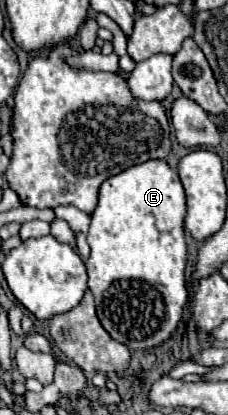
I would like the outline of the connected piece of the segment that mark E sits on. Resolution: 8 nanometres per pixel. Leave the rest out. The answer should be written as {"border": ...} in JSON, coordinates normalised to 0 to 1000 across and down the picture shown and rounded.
{"border":[[[654,386],[601,395],[461,434],[434,458],[434,492],[399,516],[399,545],[382,559],[382,583],[399,593],[399,612],[373,631],[390,660],[390,699],[417,713],[443,786],[487,805],[487,814],[539,824],[575,843],[654,843],[706,834],[750,814],[785,771],[803,766],[803,737],[820,733],[820,689],[811,689],[820,583],[803,559],[803,530],[811,530],[803,443],[724,386]]]}

